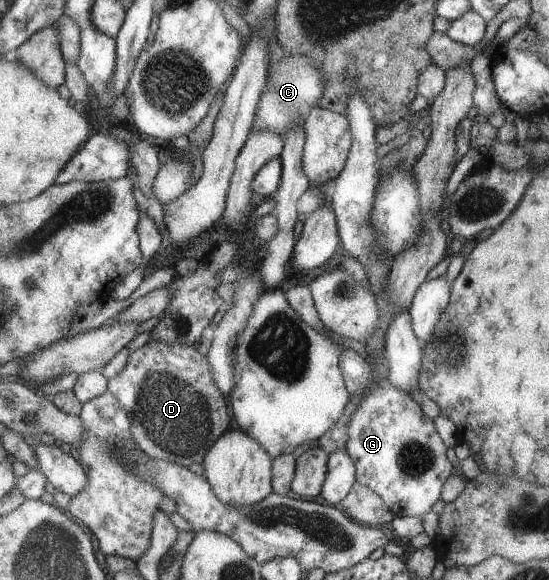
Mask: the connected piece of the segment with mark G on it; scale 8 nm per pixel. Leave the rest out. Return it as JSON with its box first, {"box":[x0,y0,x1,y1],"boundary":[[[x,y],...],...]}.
{"box":[346,378,454,516],"boundary":[[[388,378],[370,389],[358,413],[354,413],[346,449],[356,464],[357,482],[378,493],[396,516],[425,516],[441,499],[444,484],[454,471],[446,453],[446,445],[436,431],[434,418],[428,417],[422,406],[410,397],[410,393]]]}

